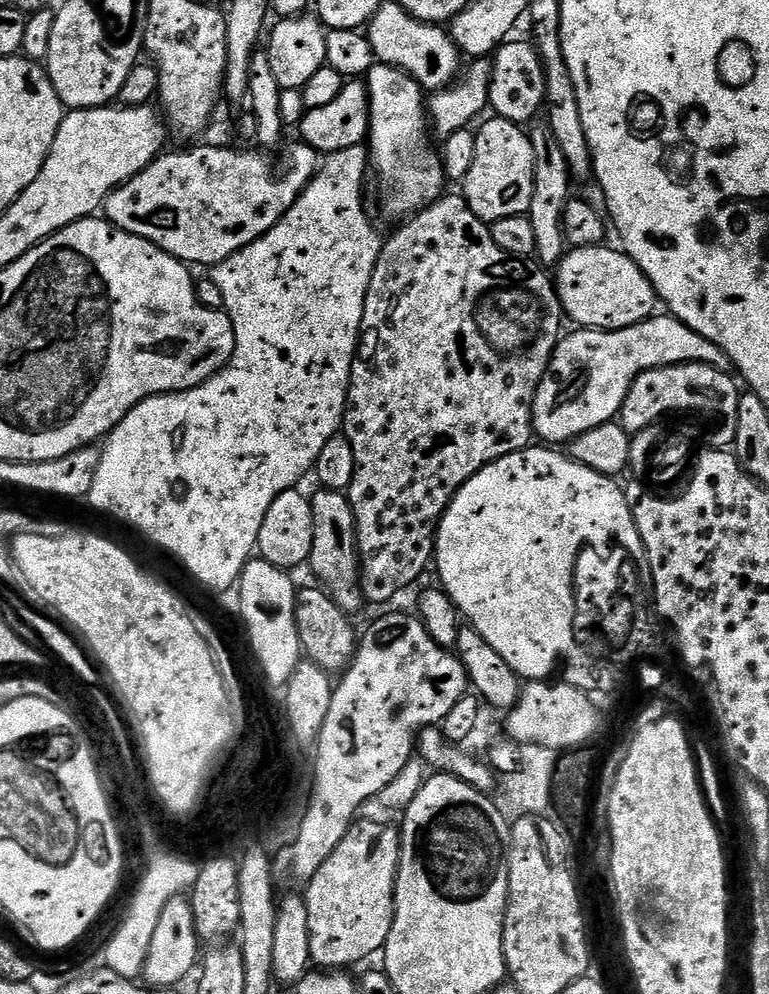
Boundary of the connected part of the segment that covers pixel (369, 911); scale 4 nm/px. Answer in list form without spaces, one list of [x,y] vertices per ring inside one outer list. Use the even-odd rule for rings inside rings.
[[[362,818],[357,819],[355,823],[352,824],[351,828],[348,829],[347,834],[345,834],[345,837],[342,838],[342,840],[339,842],[336,849],[333,850],[333,853],[330,854],[328,858],[323,862],[321,868],[318,870],[316,874],[314,874],[312,880],[310,880],[306,884],[306,889],[308,889],[308,892],[305,891],[303,893],[304,902],[306,904],[306,910],[309,911],[309,954],[311,956],[311,963],[315,965],[317,969],[320,970],[348,970],[348,967],[351,966],[351,964],[360,964],[363,962],[364,959],[367,958],[367,956],[372,956],[381,951],[383,949],[384,944],[388,940],[388,935],[390,934],[390,926],[394,922],[394,910],[396,909],[396,871],[398,870],[398,862],[400,861],[400,830],[399,827],[394,823],[392,824],[383,824],[380,820],[362,820]]]

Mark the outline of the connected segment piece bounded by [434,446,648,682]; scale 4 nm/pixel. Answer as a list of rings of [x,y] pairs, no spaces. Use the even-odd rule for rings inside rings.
[[[529,446],[521,452],[498,458],[493,464],[488,464],[478,474],[474,474],[474,478],[467,480],[456,491],[456,495],[449,502],[448,509],[444,511],[444,517],[440,519],[440,526],[436,530],[436,551],[434,553],[434,572],[438,577],[439,587],[443,588],[456,603],[461,617],[471,627],[476,628],[478,634],[482,634],[482,638],[486,638],[486,642],[490,646],[494,646],[494,650],[498,650],[498,654],[502,654],[502,658],[506,658],[506,666],[510,666],[510,670],[514,670],[517,676],[528,682],[547,681],[551,677],[548,675],[555,670],[559,660],[568,662],[573,659],[568,652],[568,644],[572,644],[572,615],[574,615],[572,604],[568,604],[568,576],[572,576],[572,556],[576,556],[576,548],[580,548],[580,540],[584,540],[584,536],[608,536],[608,532],[612,532],[612,536],[620,536],[620,540],[624,540],[624,544],[628,544],[628,548],[632,548],[632,556],[636,556],[636,560],[640,560],[640,568],[644,568],[644,563],[648,560],[646,550],[642,546],[642,538],[638,534],[638,526],[632,517],[632,504],[624,497],[623,490],[616,485],[617,481],[613,477],[603,476],[582,466],[565,453],[564,457],[560,453],[563,451],[553,450],[548,446],[536,447]]]

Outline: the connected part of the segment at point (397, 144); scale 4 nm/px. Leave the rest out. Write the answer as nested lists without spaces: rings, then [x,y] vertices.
[[[373,63],[366,77],[368,90],[368,139],[370,164],[380,179],[380,200],[388,216],[407,218],[440,199],[446,177],[437,149],[428,148],[430,120],[426,115],[426,93],[391,64]]]

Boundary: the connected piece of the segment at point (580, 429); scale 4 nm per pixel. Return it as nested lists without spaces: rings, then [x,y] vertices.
[[[657,314],[625,328],[586,328],[572,331],[576,332],[569,336],[567,333],[556,345],[552,361],[538,386],[536,397],[532,400],[533,433],[552,446],[567,445],[575,436],[586,434],[586,430],[594,430],[594,426],[613,423],[620,415],[620,407],[624,404],[630,386],[644,372],[655,368],[669,368],[672,364],[705,364],[719,372],[733,371],[730,358],[726,358],[722,349],[714,346],[710,338],[702,338],[702,334],[690,330],[690,326],[671,314]]]

